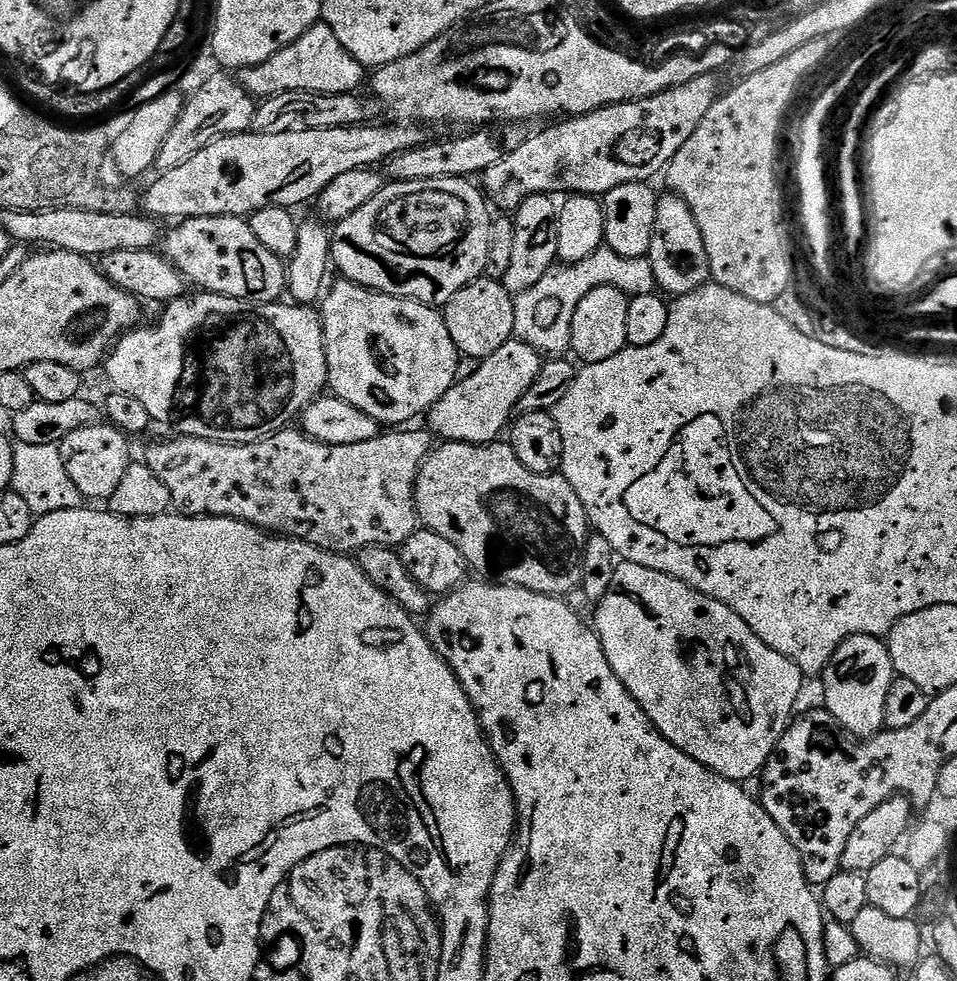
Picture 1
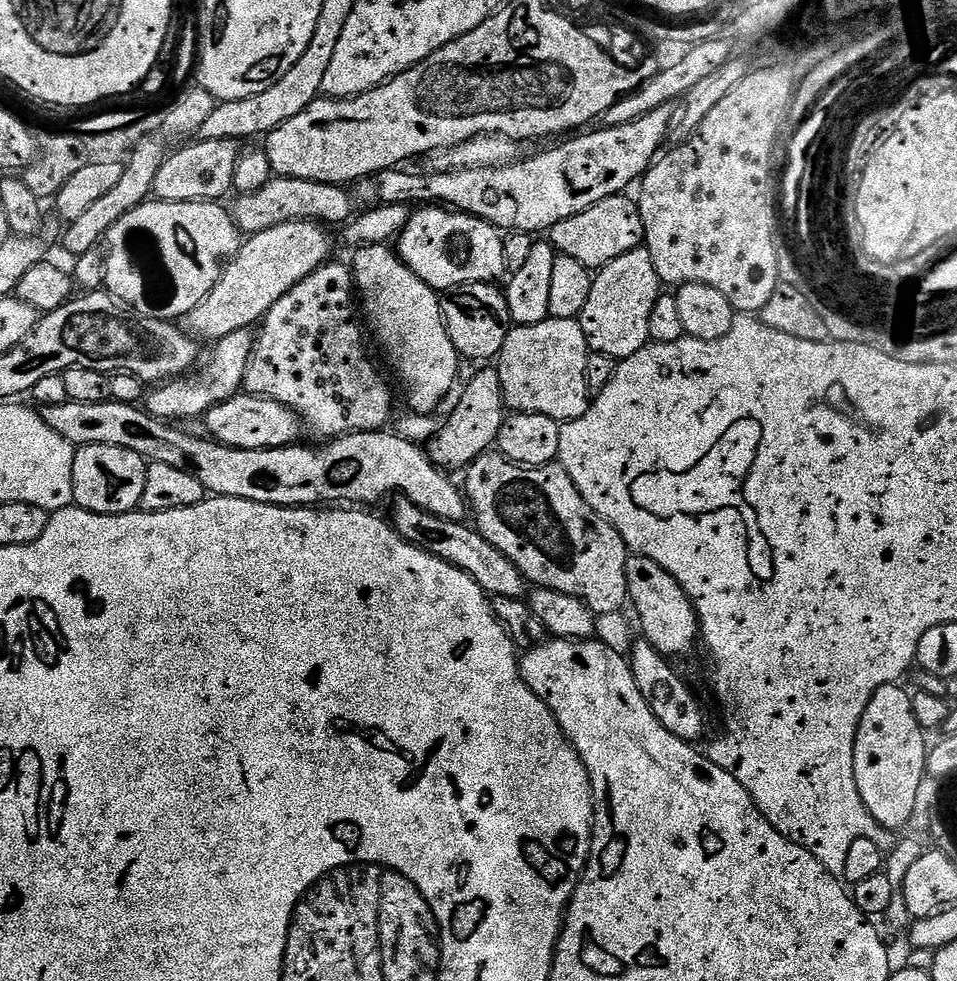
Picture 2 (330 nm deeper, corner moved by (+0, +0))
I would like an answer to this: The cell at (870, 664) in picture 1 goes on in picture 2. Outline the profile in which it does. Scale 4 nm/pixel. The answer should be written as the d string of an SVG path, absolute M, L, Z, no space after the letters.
M899 683L882 686L866 706L854 742L854 778L866 810L889 830L903 830L914 814L918 786L928 771L926 729L914 718L912 696Z

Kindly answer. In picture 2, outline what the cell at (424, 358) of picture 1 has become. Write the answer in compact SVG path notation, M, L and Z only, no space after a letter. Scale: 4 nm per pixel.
M366 244L355 249L350 259L352 279L358 293L362 312L368 315L367 327L376 335L378 343L384 347L392 368L398 379L404 383L404 396L413 413L432 414L436 407L448 396L448 391L456 384L456 371L462 365L462 357L456 351L454 342L450 342L450 334L444 325L444 312L440 309L441 297L437 289L431 288L418 274L404 264L395 251L391 252L388 244Z

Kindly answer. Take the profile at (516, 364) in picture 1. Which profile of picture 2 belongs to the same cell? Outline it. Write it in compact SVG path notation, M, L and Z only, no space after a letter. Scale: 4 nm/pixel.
M549 318L537 324L521 324L513 327L509 331L498 357L505 405L513 413L546 414L561 422L582 418L582 414L586 414L590 403L590 393L586 382L589 355L588 339L582 330L579 319L553 320Z

